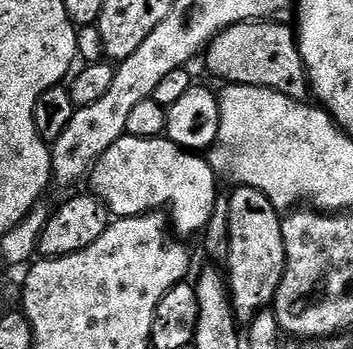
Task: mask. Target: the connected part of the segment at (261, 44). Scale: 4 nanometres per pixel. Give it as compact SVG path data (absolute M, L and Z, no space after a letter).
M243 21L223 29L206 46L208 67L216 75L225 77L228 83L257 85L259 89L273 89L288 97L307 98L310 93L308 68L300 54L298 37L284 25L271 21Z

